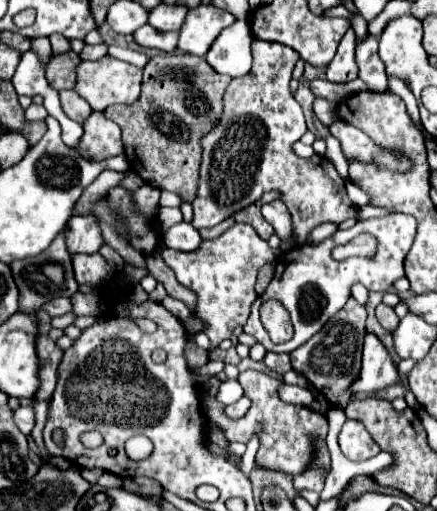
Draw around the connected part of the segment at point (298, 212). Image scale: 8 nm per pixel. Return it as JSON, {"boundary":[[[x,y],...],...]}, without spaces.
{"boundary":[[[254,38],[252,56],[254,56],[252,70],[246,76],[234,78],[230,82],[230,86],[224,94],[222,120],[202,140],[204,154],[202,154],[202,168],[200,168],[200,188],[198,188],[196,200],[192,202],[192,206],[194,206],[192,226],[196,230],[212,228],[212,226],[220,224],[222,220],[226,220],[228,216],[232,216],[234,212],[238,212],[240,208],[254,204],[264,192],[270,192],[270,190],[282,192],[282,200],[292,214],[292,230],[294,230],[296,244],[308,244],[310,232],[324,222],[340,224],[346,218],[362,220],[358,214],[358,208],[350,202],[346,188],[344,188],[344,180],[340,180],[340,174],[336,172],[332,162],[326,160],[326,164],[324,164],[322,156],[304,160],[304,158],[296,156],[292,150],[292,144],[296,140],[300,140],[300,136],[306,132],[302,108],[294,100],[294,96],[290,94],[290,88],[288,88],[292,70],[296,66],[296,62],[300,60],[298,52],[294,52],[292,48],[282,46],[278,42],[264,42],[264,40]]]}

